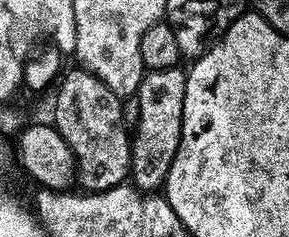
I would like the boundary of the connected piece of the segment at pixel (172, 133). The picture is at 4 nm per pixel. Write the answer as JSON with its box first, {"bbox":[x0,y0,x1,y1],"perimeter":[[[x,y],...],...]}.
{"bbox":[129,67,187,191],"perimeter":[[[179,67],[144,72],[138,92],[140,99],[139,122],[133,126],[133,136],[131,137],[129,177],[136,189],[159,191],[166,186],[169,167],[177,155],[177,147],[181,139],[186,82],[187,74]]]}

